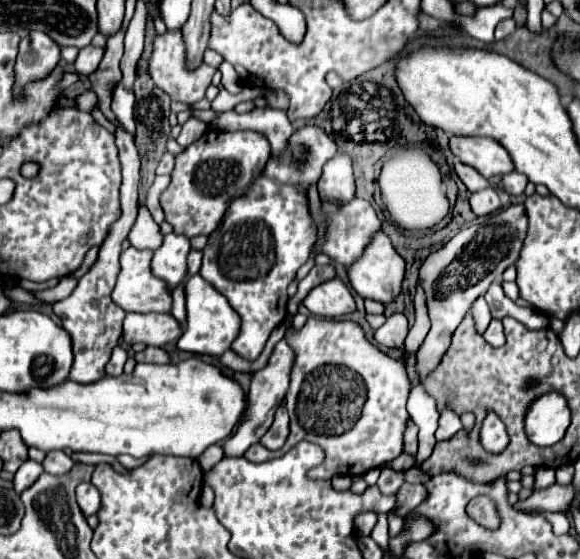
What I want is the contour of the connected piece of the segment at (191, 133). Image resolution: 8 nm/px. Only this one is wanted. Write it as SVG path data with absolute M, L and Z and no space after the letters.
M190 116L188 120L186 120L186 124L182 126L182 132L180 132L180 136L176 138L178 140L178 144L180 146L190 146L192 142L196 142L204 132L208 130L208 124L206 122L202 122L200 118L196 118L196 116Z

